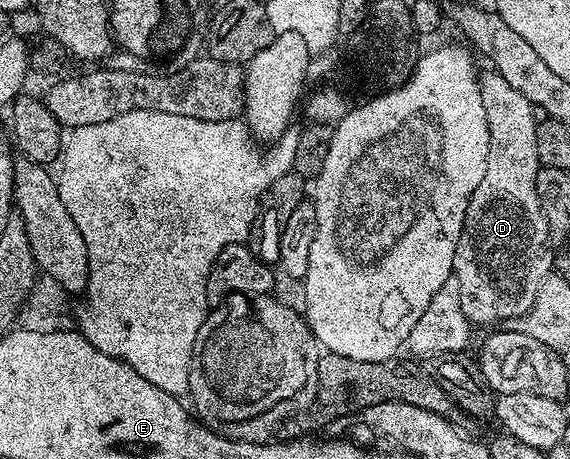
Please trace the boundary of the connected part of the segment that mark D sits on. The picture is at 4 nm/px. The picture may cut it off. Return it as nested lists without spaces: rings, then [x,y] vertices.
[[[486,70],[481,73],[480,76],[480,94],[484,98],[484,114],[488,114],[488,134],[490,135],[490,151],[491,155],[488,158],[488,170],[484,170],[484,178],[480,182],[480,186],[476,186],[476,190],[472,194],[472,198],[468,202],[468,210],[466,211],[466,217],[464,218],[464,226],[462,227],[462,233],[460,234],[460,242],[456,246],[456,254],[454,255],[454,271],[452,275],[456,278],[460,278],[460,302],[464,309],[464,314],[470,319],[471,325],[478,326],[478,324],[494,324],[490,326],[498,326],[498,324],[503,320],[503,322],[509,322],[512,320],[517,320],[518,317],[524,315],[527,310],[534,305],[536,302],[536,294],[540,294],[540,286],[544,286],[544,282],[552,274],[552,269],[554,267],[554,251],[550,249],[550,235],[548,234],[548,222],[546,221],[546,215],[542,213],[542,207],[540,206],[540,198],[538,197],[538,191],[536,190],[536,174],[539,170],[538,155],[536,154],[536,130],[538,129],[539,121],[534,120],[534,115],[536,115],[536,109],[532,102],[528,102],[528,98],[524,98],[524,94],[520,94],[520,90],[515,90],[508,81],[506,81],[499,72],[493,70]]]

